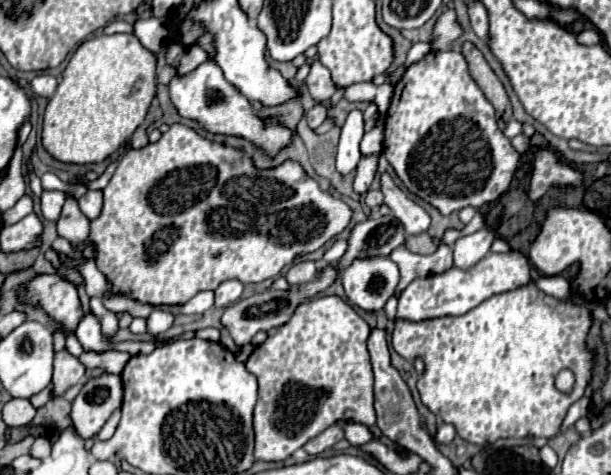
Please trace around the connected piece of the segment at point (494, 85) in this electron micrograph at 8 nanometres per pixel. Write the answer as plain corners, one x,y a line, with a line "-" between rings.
464,42
462,44
462,54
468,62
470,74
474,78
474,82
482,88
484,96
492,102
492,106
496,108
496,116
498,116
498,126
504,130
508,124
508,118
512,116
512,106
508,100
508,94
500,82
500,78
494,74
494,70
488,66
488,62
484,60
482,52
472,44
472,42

